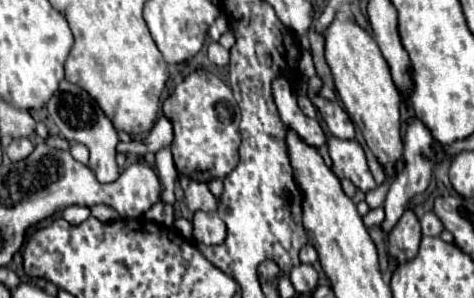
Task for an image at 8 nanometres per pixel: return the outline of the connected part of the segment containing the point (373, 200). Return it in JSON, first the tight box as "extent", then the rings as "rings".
{"extent":[366,178,392,210],"rings":[[[386,178],[386,182],[382,186],[378,186],[376,190],[372,190],[372,192],[366,194],[366,204],[370,206],[370,210],[384,204],[384,196],[386,196],[386,192],[390,188],[390,182],[392,182],[392,178]]]}

